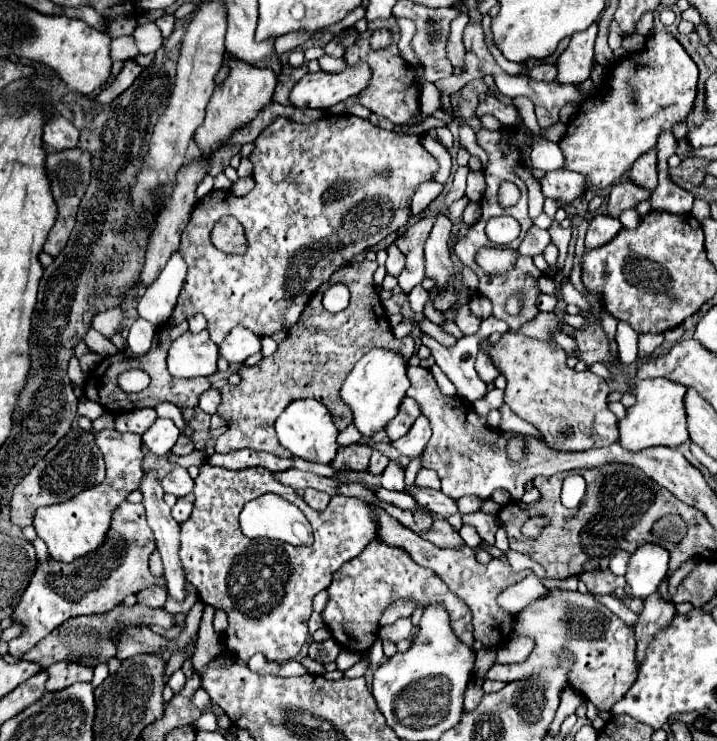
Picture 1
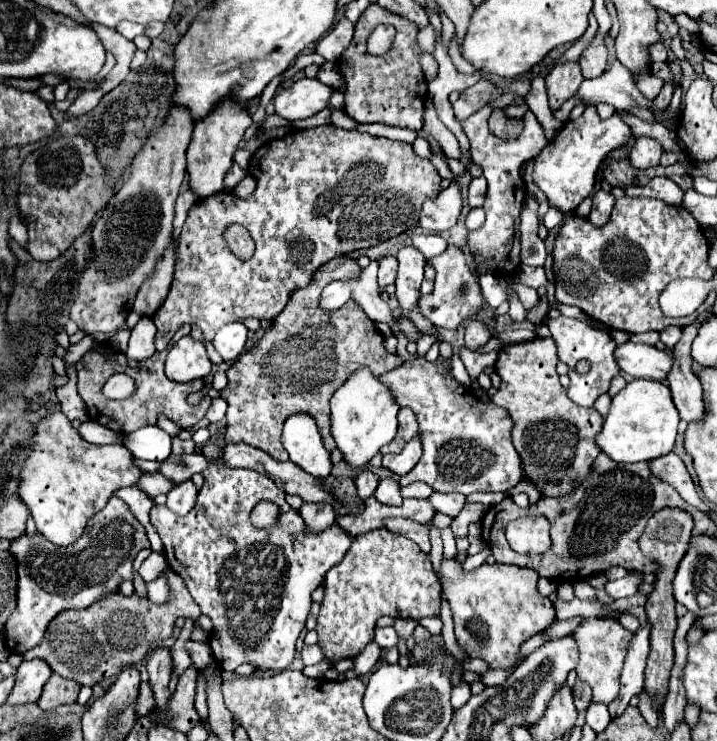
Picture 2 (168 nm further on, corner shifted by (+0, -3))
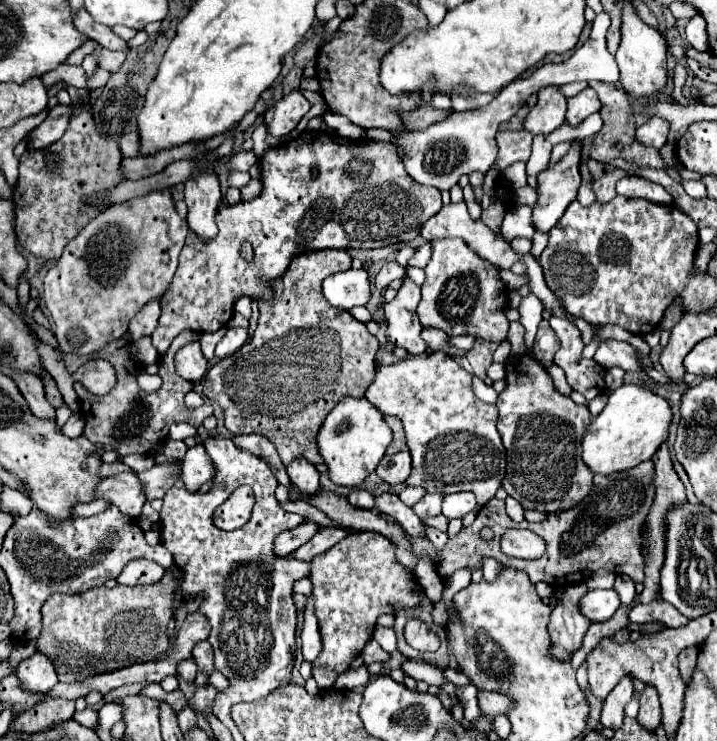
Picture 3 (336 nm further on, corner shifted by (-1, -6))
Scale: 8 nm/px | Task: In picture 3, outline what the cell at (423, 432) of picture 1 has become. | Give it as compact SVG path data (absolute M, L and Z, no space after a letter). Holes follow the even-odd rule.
M398 452L394 456L384 456L376 468L376 474L390 486L404 484L410 476L410 454Z

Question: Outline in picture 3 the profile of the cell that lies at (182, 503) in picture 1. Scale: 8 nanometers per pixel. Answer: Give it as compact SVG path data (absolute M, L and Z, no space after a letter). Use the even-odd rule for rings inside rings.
M202 444L190 448L182 458L182 480L190 492L198 492L198 488L204 482L212 480L214 474L216 474L214 462L210 462L210 456L206 454Z

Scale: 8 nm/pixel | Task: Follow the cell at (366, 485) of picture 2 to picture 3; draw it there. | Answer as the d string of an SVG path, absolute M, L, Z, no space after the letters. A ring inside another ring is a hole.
M352 490L352 494L348 496L348 502L352 506L356 506L356 508L374 510L374 496L370 492L366 492L366 490Z

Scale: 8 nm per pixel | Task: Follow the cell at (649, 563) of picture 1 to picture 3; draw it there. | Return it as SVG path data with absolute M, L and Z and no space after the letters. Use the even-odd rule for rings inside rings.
M588 590L580 598L580 612L590 622L610 620L618 608L620 608L620 598L616 590Z

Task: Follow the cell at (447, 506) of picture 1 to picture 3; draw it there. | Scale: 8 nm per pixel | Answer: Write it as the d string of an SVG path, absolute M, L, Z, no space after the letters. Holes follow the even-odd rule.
M458 492L458 494L448 494L444 496L442 504L442 514L446 518L462 518L470 510L476 508L476 498L470 492Z

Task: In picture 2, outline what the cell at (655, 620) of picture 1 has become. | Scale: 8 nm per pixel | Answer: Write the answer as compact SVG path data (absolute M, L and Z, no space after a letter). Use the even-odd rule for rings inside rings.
M651 623L637 629L633 635L631 647L629 647L627 657L625 657L625 667L621 673L621 691L609 703L611 717L621 715L625 711L625 707L629 705L629 699L633 695L637 695L643 687L645 663L647 663L647 655L649 655L649 629L651 629Z

